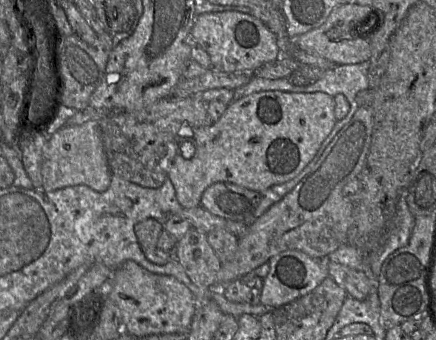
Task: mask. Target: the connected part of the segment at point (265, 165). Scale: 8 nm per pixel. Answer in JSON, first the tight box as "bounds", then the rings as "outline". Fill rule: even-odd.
{"bounds":[167,91,337,209],"outline":[[[262,91],[234,100],[221,118],[208,127],[204,145],[196,146],[192,142],[183,148],[187,148],[187,152],[194,150],[191,159],[181,157],[180,149],[177,149],[174,160],[169,163],[167,178],[174,186],[179,204],[184,209],[200,206],[203,192],[218,182],[235,184],[261,193],[294,178],[313,159],[322,142],[331,133],[337,122],[334,107],[333,97],[324,92]]]}

